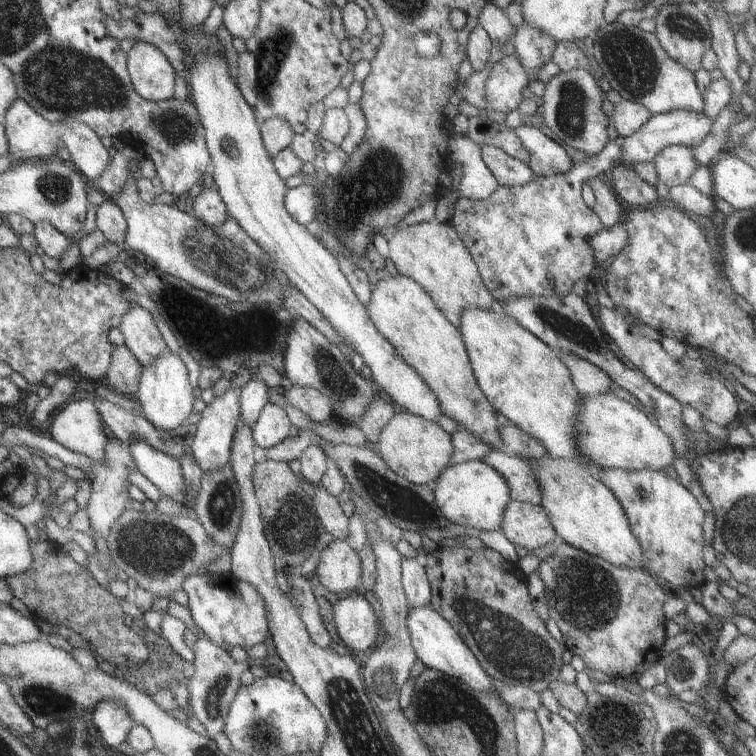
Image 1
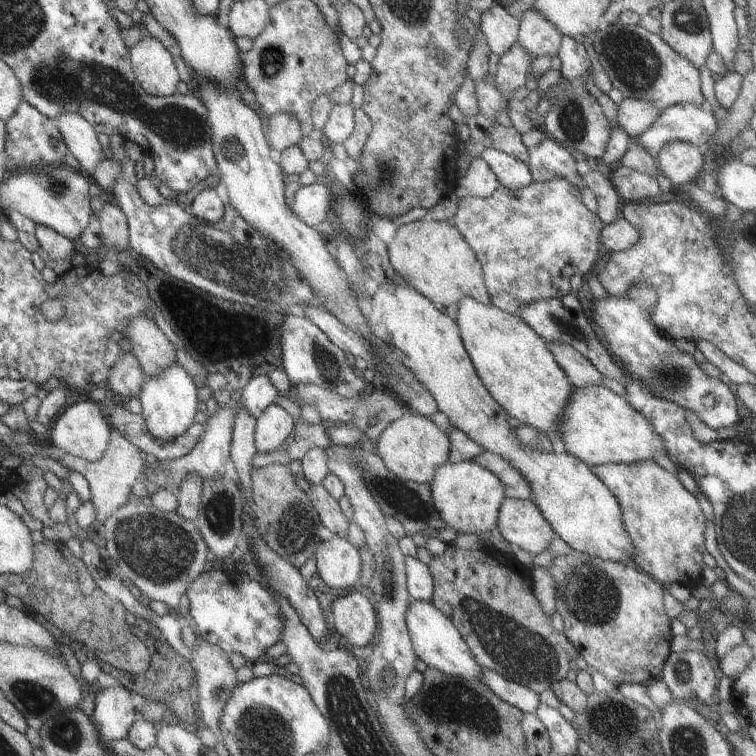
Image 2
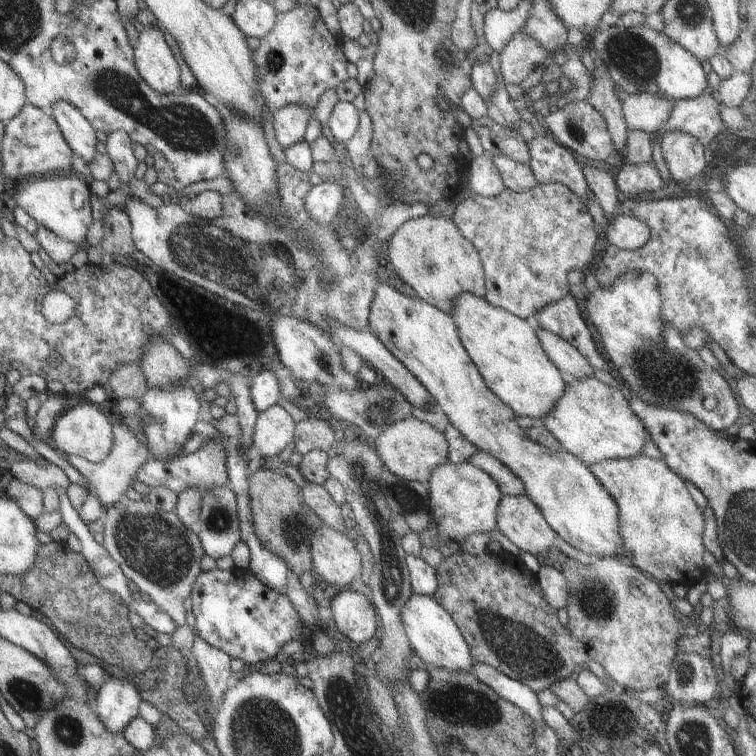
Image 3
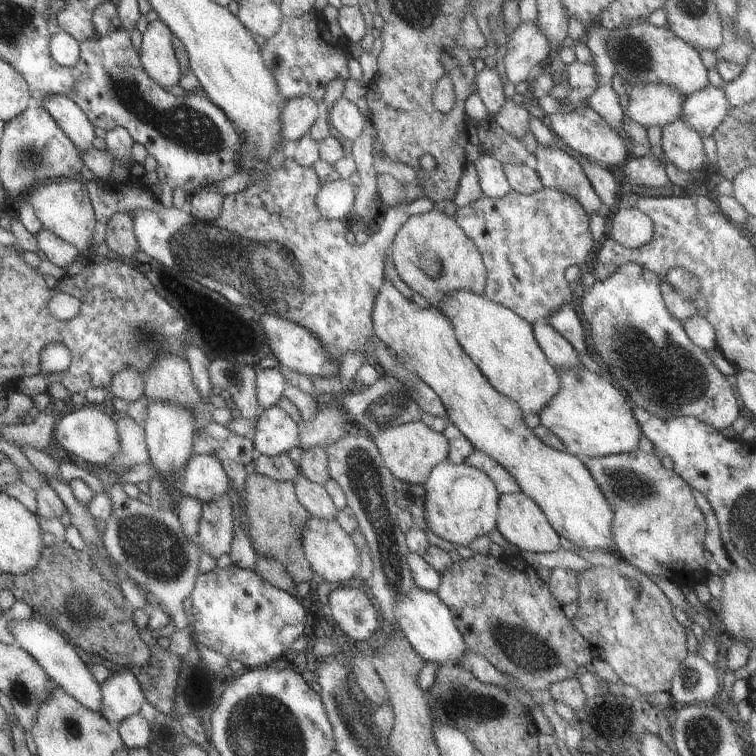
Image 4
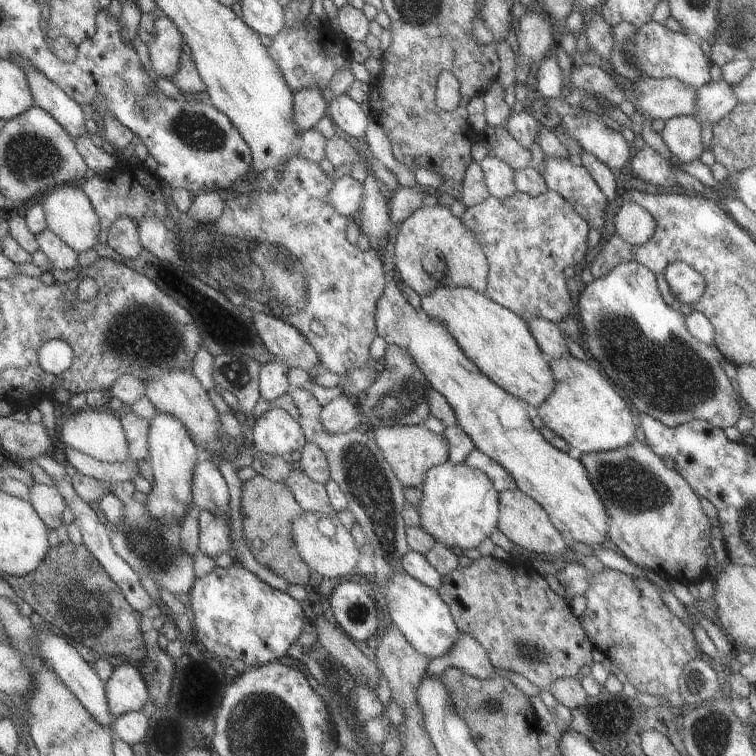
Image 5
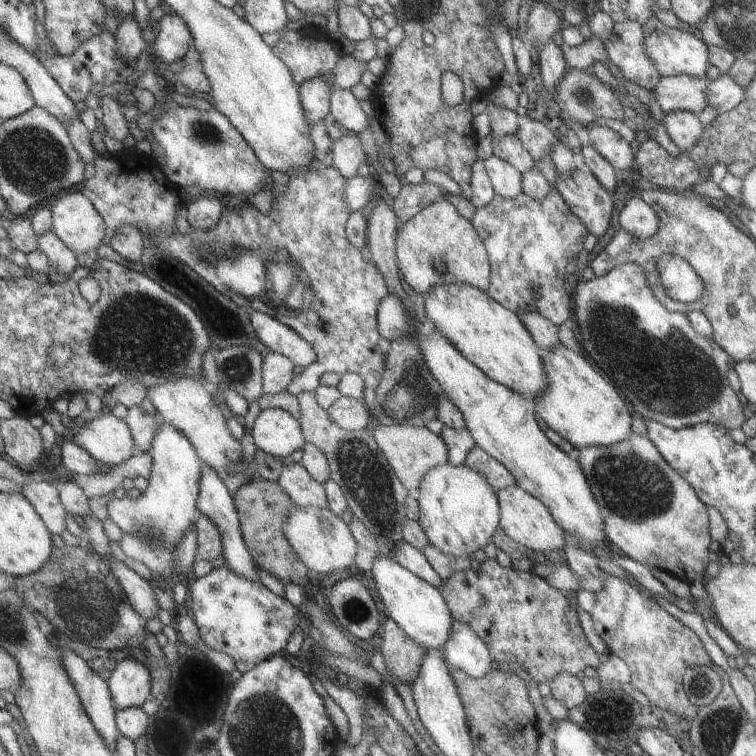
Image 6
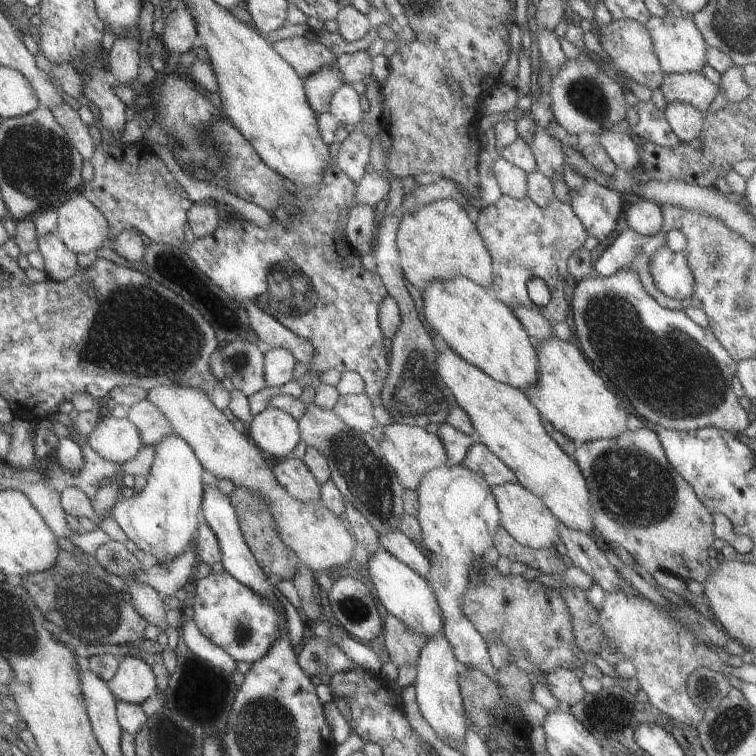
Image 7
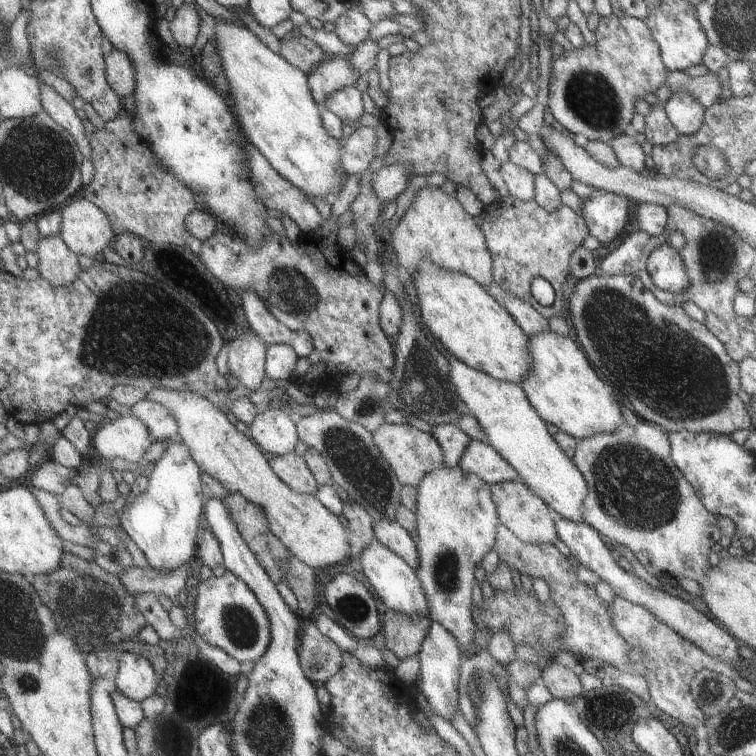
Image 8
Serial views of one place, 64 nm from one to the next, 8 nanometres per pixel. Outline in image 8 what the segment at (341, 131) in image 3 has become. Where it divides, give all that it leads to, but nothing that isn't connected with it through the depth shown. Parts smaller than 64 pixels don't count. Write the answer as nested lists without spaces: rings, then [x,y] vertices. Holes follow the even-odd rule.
[[[347,86],[329,94],[323,102],[324,108],[339,116],[345,124],[359,120],[365,113],[363,92],[356,86]]]

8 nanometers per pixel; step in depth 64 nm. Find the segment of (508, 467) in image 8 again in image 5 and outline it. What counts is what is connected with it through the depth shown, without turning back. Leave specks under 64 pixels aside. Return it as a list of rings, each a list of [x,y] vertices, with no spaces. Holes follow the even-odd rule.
[[[471,450],[463,460],[464,464],[467,464],[473,469],[482,471],[495,486],[495,489],[501,493],[508,489],[516,489],[517,484],[515,478],[498,462],[493,461],[487,454],[484,454],[481,450]]]

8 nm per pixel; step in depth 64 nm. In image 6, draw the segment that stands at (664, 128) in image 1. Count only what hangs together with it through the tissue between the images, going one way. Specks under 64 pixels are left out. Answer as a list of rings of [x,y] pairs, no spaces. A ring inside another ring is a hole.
[[[722,72],[717,80],[709,81],[707,88],[707,106],[716,106],[718,114],[732,110],[746,100],[745,88]]]

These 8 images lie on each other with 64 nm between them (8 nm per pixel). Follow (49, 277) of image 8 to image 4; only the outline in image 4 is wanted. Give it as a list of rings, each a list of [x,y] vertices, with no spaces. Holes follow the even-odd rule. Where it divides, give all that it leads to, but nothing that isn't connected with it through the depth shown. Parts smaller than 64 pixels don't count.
[[[40,229],[36,234],[39,249],[46,254],[46,260],[57,267],[65,269],[72,262],[79,259],[81,252],[75,247],[68,244],[65,240],[58,238],[48,229]]]

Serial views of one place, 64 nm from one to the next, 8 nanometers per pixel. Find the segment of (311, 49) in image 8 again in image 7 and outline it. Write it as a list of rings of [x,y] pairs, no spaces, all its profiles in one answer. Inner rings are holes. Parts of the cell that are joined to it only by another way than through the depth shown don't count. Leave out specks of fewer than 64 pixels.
[[[288,37],[276,41],[273,49],[305,79],[318,69],[334,67],[337,56],[327,46],[307,37]]]

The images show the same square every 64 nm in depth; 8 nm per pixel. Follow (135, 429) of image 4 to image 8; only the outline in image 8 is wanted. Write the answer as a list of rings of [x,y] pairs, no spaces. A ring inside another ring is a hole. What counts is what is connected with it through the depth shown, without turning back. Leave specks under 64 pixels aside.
[[[146,398],[133,404],[126,412],[144,423],[156,441],[170,440],[178,434],[176,419],[167,406]]]

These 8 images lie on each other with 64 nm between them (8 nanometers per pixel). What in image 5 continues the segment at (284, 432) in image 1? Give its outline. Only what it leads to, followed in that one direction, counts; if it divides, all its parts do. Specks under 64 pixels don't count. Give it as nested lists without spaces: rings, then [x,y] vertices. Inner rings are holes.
[[[267,409],[255,420],[253,430],[254,450],[269,455],[285,456],[307,442],[299,422],[285,409]]]

